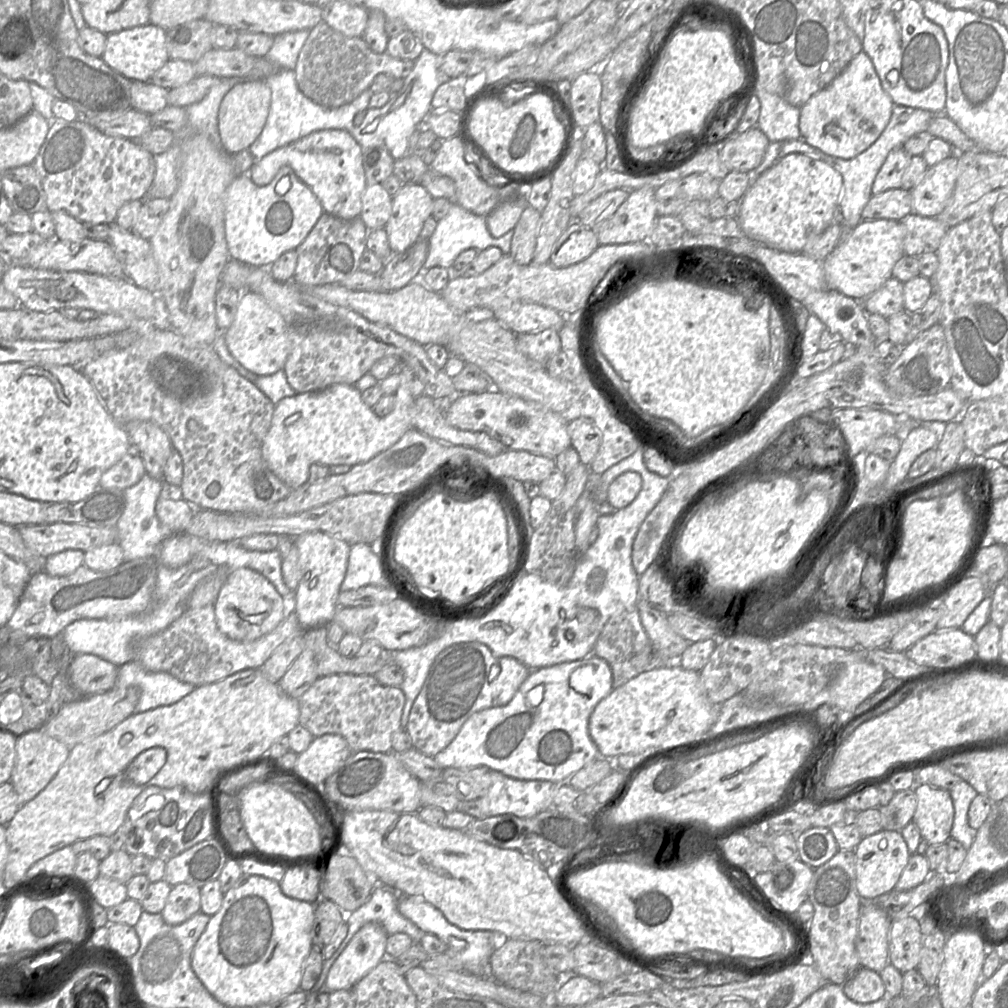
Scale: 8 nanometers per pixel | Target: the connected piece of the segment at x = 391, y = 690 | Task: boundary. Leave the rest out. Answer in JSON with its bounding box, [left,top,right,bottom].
[299,674,405,753]

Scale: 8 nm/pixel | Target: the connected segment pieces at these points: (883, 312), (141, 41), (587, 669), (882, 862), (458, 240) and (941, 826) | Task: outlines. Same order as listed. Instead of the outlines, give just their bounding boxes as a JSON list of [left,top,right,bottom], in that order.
[[860,277,904,319],[103,23,170,82],[434,654,612,782],[854,830,910,900],[423,202,514,269],[912,783,954,845]]

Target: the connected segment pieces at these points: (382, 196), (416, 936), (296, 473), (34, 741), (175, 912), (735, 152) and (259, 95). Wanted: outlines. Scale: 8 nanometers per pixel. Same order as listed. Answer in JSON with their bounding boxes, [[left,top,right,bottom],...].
[[360,183,392,230],[312,885,427,991],[262,363,415,489],[10,729,69,807],[161,883,201,926],[719,127,770,173],[218,80,271,153]]

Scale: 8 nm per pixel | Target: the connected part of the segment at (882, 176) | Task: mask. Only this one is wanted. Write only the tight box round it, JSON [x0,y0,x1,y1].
[871,147,911,195]

